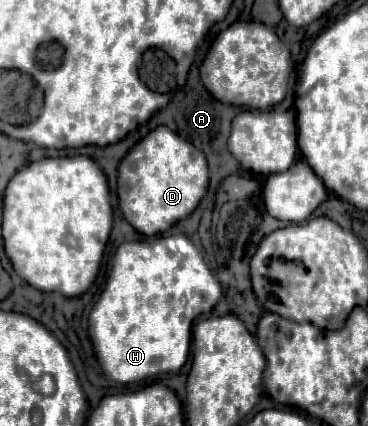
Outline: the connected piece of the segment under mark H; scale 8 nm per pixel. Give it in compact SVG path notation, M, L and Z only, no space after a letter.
M186 235L122 243L98 303L90 313L90 339L98 363L112 381L134 383L178 371L190 351L190 331L198 315L210 313L222 287Z

